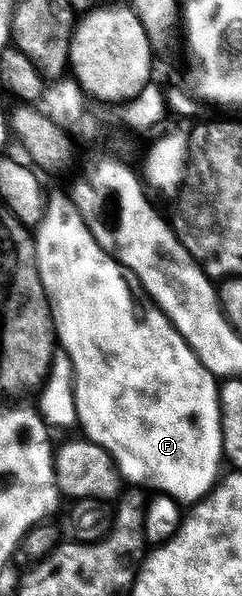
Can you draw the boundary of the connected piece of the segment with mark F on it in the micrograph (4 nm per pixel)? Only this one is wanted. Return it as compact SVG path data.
M49 194L39 227L34 231L34 242L36 244L36 264L42 285L46 289L48 303L52 307L52 320L56 322L56 338L63 354L70 357L74 372L74 386L76 389L76 418L79 430L86 436L89 443L97 443L110 457L116 460L120 468L121 479L140 489L153 487L161 496L168 496L180 505L195 505L212 492L221 478L220 463L225 462L224 457L224 434L222 433L222 421L220 420L220 388L217 376L211 375L209 371L198 361L198 357L190 349L190 345L180 336L178 329L171 323L163 311L155 305L148 308L139 307L136 304L136 295L132 292L133 284L123 267L113 255L108 255L98 245L94 233L86 225L86 221L80 215L80 210L72 202L67 194Z

